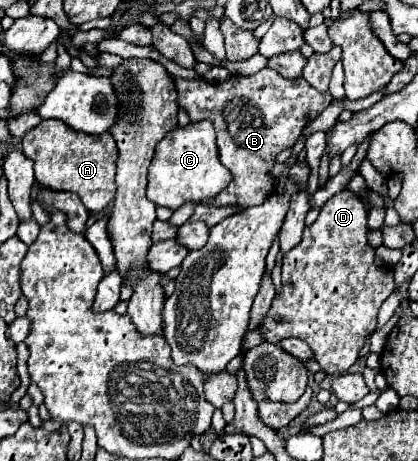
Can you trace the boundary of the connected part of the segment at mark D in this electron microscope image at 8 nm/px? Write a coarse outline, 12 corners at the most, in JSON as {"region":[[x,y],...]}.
{"region":[[332,196],[282,260],[260,330],[346,372],[394,292],[360,196]]}

